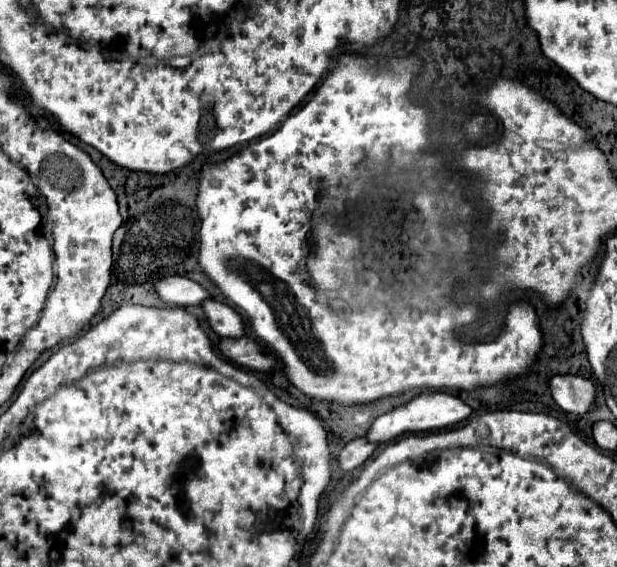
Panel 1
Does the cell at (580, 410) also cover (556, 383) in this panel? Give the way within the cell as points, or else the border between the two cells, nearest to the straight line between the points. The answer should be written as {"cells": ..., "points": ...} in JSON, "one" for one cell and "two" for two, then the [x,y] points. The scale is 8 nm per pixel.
{"cells":"one","points":[[573,407],[564,387]]}

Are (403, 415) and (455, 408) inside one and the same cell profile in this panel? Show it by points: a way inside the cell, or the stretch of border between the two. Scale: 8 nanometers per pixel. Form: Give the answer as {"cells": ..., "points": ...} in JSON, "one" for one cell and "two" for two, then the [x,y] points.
{"cells":"one","points":[[449,405]]}

